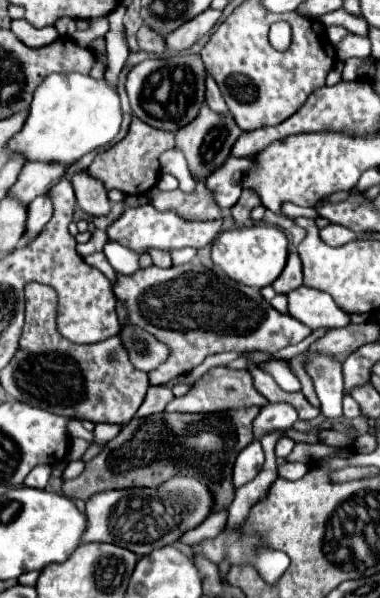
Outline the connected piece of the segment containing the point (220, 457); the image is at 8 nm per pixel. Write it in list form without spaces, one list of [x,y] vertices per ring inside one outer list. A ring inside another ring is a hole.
[[[239,408],[239,410],[229,410],[229,412],[217,412],[217,414],[179,414],[179,412],[159,412],[151,416],[149,426],[143,424],[141,420],[133,418],[123,426],[123,430],[105,444],[99,456],[87,462],[83,474],[75,480],[65,480],[63,482],[63,494],[67,498],[79,498],[87,500],[95,492],[103,490],[115,490],[115,488],[151,488],[151,486],[161,486],[173,476],[189,476],[197,478],[207,486],[207,490],[213,496],[213,510],[227,510],[229,504],[235,498],[235,484],[233,484],[233,462],[237,454],[253,440],[251,432],[251,422],[259,414],[259,408]]]

